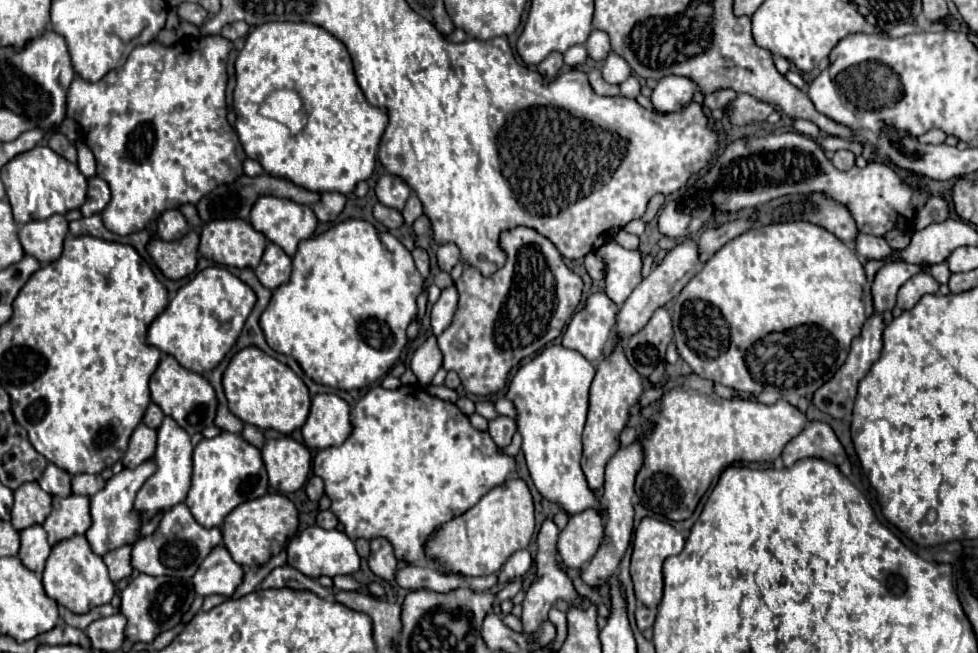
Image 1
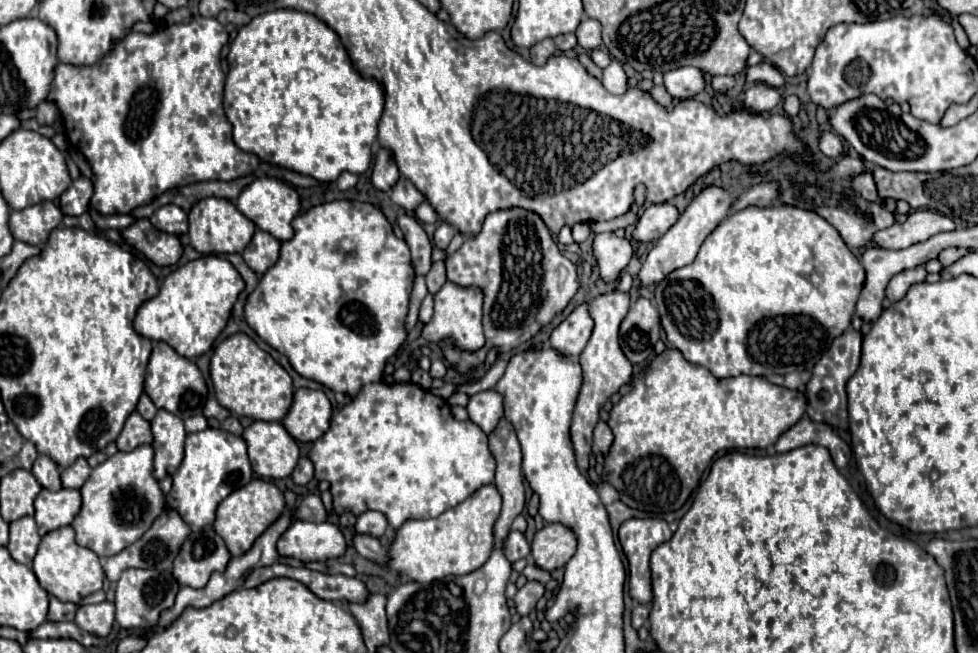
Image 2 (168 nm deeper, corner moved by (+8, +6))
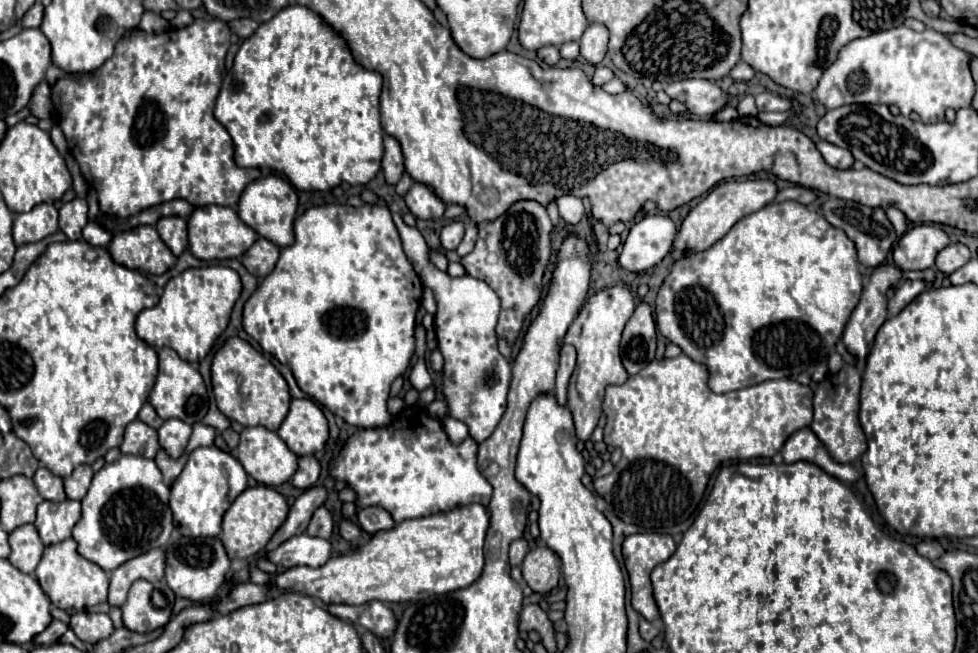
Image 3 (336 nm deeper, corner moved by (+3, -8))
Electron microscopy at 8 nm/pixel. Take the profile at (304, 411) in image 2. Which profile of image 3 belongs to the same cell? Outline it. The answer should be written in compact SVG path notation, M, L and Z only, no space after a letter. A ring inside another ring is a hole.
M303 398L291 400L289 414L285 416L277 434L291 452L295 452L297 456L305 456L317 454L325 448L325 442L329 438L329 426L321 408L309 398Z

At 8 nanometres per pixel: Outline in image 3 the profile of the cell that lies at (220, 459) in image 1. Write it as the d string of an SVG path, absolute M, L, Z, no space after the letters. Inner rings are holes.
M217 446L193 450L183 472L171 486L169 506L173 510L175 528L183 536L217 536L221 532L223 514L245 488L247 474L235 456L219 450Z

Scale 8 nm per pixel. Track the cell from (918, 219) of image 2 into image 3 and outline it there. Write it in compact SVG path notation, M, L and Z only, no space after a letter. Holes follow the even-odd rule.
M917 224L895 244L893 260L901 270L925 270L935 264L937 252L947 244L951 240L940 224Z

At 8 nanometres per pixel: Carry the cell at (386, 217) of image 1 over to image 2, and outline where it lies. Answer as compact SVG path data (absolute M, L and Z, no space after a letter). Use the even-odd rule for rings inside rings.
M400 212L396 218L400 230L404 232L404 240L412 250L412 264L418 276L426 276L430 270L430 256L432 256L432 246L430 240L426 236L426 232L422 230L422 226L416 222L416 218Z

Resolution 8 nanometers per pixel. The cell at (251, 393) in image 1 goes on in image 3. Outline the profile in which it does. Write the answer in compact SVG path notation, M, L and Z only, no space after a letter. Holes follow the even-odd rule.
M239 336L225 340L225 344L215 352L211 362L211 382L219 410L241 426L265 426L277 430L283 416L287 416L291 396L285 378L271 364L271 360L265 360L259 350Z

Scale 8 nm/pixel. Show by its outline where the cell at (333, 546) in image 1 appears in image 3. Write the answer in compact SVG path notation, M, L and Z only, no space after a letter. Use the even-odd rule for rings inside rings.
M299 534L291 536L275 550L267 552L267 558L281 568L291 568L291 566L319 568L331 558L331 544L317 536Z

